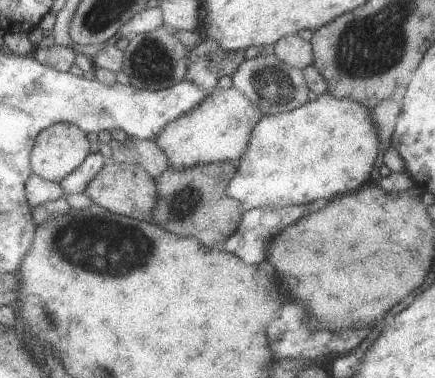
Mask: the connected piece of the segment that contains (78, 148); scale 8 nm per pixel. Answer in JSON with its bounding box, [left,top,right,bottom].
[32,123,91,182]

